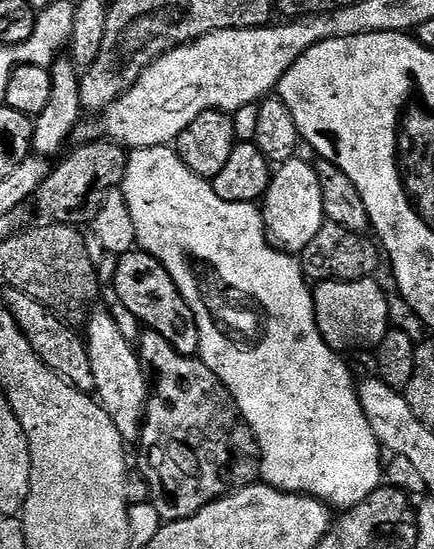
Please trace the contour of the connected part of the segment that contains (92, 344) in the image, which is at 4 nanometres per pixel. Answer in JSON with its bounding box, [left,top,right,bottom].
[87,309,149,440]

